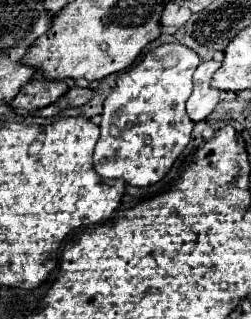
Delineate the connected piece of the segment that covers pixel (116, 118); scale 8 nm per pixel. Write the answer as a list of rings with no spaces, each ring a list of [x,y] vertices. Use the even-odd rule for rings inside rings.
[[[178,43],[160,45],[150,51],[136,67],[128,69],[116,79],[116,87],[104,101],[104,113],[100,121],[100,139],[94,149],[94,171],[102,179],[122,179],[134,187],[148,187],[158,183],[174,165],[178,155],[190,143],[192,119],[186,115],[186,101],[192,91],[192,75],[200,65],[200,57]]]

